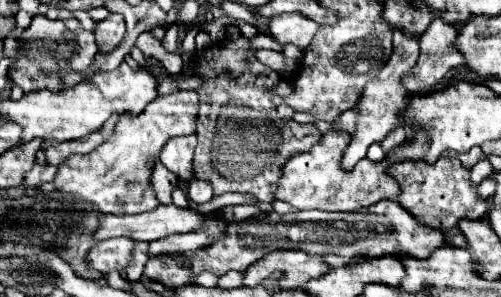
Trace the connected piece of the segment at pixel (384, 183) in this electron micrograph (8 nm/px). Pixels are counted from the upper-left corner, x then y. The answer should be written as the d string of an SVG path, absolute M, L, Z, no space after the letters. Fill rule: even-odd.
M327 132L323 138L309 150L309 152L297 152L291 156L281 172L281 178L277 182L275 200L291 204L295 210L327 210L327 212L355 212L361 208L369 208L377 204L379 200L397 200L399 196L399 184L387 176L387 168L391 162L397 160L423 160L427 152L427 138L421 136L421 132L413 138L413 142L397 148L391 156L387 156L383 162L371 162L361 160L353 172L345 172L341 168L341 156L347 148L351 136L345 132Z

